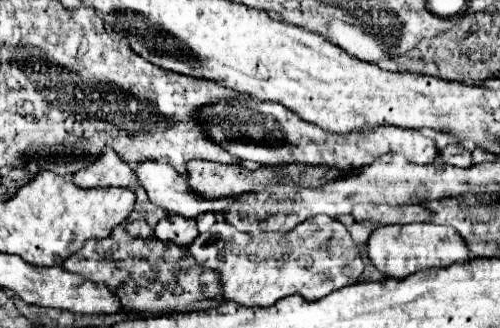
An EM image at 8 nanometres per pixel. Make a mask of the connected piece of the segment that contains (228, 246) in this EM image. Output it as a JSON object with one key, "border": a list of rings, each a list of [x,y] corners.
{"border":[[[317,215],[287,233],[249,235],[237,231],[225,223],[225,219],[217,219],[207,233],[197,235],[189,245],[189,253],[197,265],[219,273],[223,301],[233,301],[243,307],[269,307],[295,293],[303,295],[307,301],[317,301],[331,291],[353,285],[363,271],[357,243],[343,229],[335,233],[335,227],[341,225],[333,223],[339,221],[327,215]]]}

